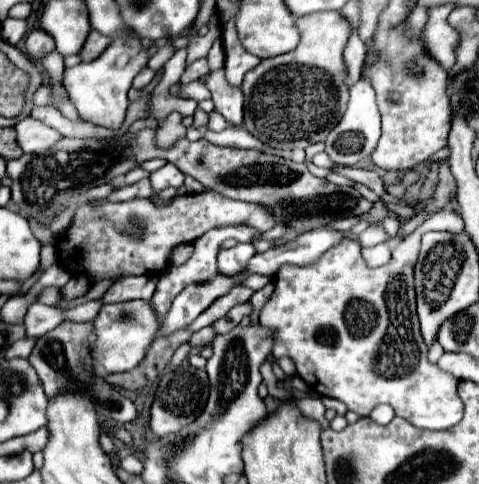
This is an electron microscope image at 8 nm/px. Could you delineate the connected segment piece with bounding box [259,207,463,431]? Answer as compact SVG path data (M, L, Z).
M451 207L429 215L423 225L419 225L397 245L393 259L387 265L375 269L365 263L359 243L351 239L343 239L337 243L337 247L325 251L325 255L321 255L321 259L309 267L281 267L273 279L275 291L259 315L261 325L273 327L277 331L273 357L291 357L297 365L299 377L309 385L309 389L317 391L319 395L343 401L349 411L355 411L361 417L367 417L373 407L387 403L395 409L397 417L403 417L421 429L443 431L457 425L463 419L463 403L457 395L457 379L451 373L439 369L435 363L429 363L429 349L419 331L413 291L413 267L417 263L421 235L435 229L443 231L443 227L451 227L451 233L463 231L461 215Z

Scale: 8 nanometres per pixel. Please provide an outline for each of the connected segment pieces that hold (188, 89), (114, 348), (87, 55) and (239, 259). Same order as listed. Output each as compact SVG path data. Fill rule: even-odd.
M197 79L197 81L191 81L191 83L187 83L187 85L181 83L177 95L179 95L179 97L189 97L189 99L195 99L195 101L203 101L203 99L209 99L209 97L211 97L207 85L205 85L203 81L199 81L199 79Z
M137 299L137 301L125 301L125 303L111 303L103 305L97 319L93 321L93 343L91 343L91 357L107 371L107 373L123 373L137 367L149 345L155 341L157 331L161 327L161 319L157 319L157 313L153 307L149 307L149 301Z
M91 31L79 55L81 55L83 61L93 61L93 59L97 59L97 55L101 55L101 51L105 51L105 47L109 43L111 43L109 37L105 37L105 35L97 33L97 31Z
M237 243L231 249L221 249L217 255L217 265L223 275L239 275L247 271L249 259L255 255L255 247L251 243Z

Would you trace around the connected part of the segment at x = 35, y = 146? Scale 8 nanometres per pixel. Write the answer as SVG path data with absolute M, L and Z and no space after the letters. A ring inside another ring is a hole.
M27 117L19 125L15 125L15 131L17 141L23 147L23 153L39 153L43 149L49 149L53 143L61 139L61 133L57 133L55 129L47 127L45 123L33 117Z

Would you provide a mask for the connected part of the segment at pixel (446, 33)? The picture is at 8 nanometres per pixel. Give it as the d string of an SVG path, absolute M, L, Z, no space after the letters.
M433 5L427 9L427 23L423 27L421 39L425 43L425 51L431 59L437 59L445 69L451 69L455 63L455 45L459 41L457 31L447 23L449 13L455 5Z

